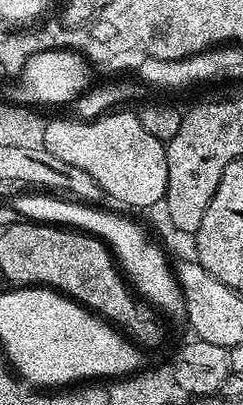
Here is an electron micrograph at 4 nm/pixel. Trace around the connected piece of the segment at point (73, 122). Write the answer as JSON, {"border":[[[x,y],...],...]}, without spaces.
{"border":[[[108,112],[92,121],[75,116],[52,117],[45,128],[43,149],[53,152],[57,160],[65,160],[65,164],[73,164],[93,176],[108,199],[139,210],[158,202],[160,205],[167,197],[169,180],[166,145],[141,128],[138,113],[119,113]]]}

